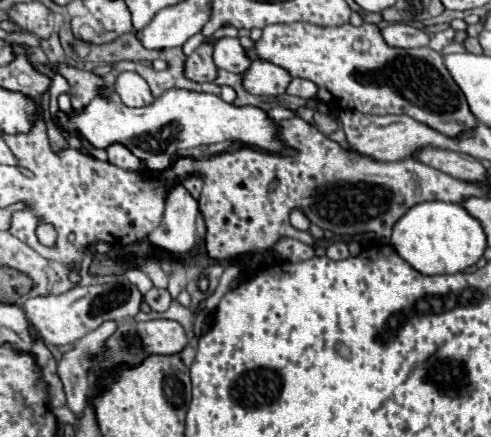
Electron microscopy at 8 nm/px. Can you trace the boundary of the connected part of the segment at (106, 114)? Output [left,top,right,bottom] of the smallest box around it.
[54,88,284,174]

